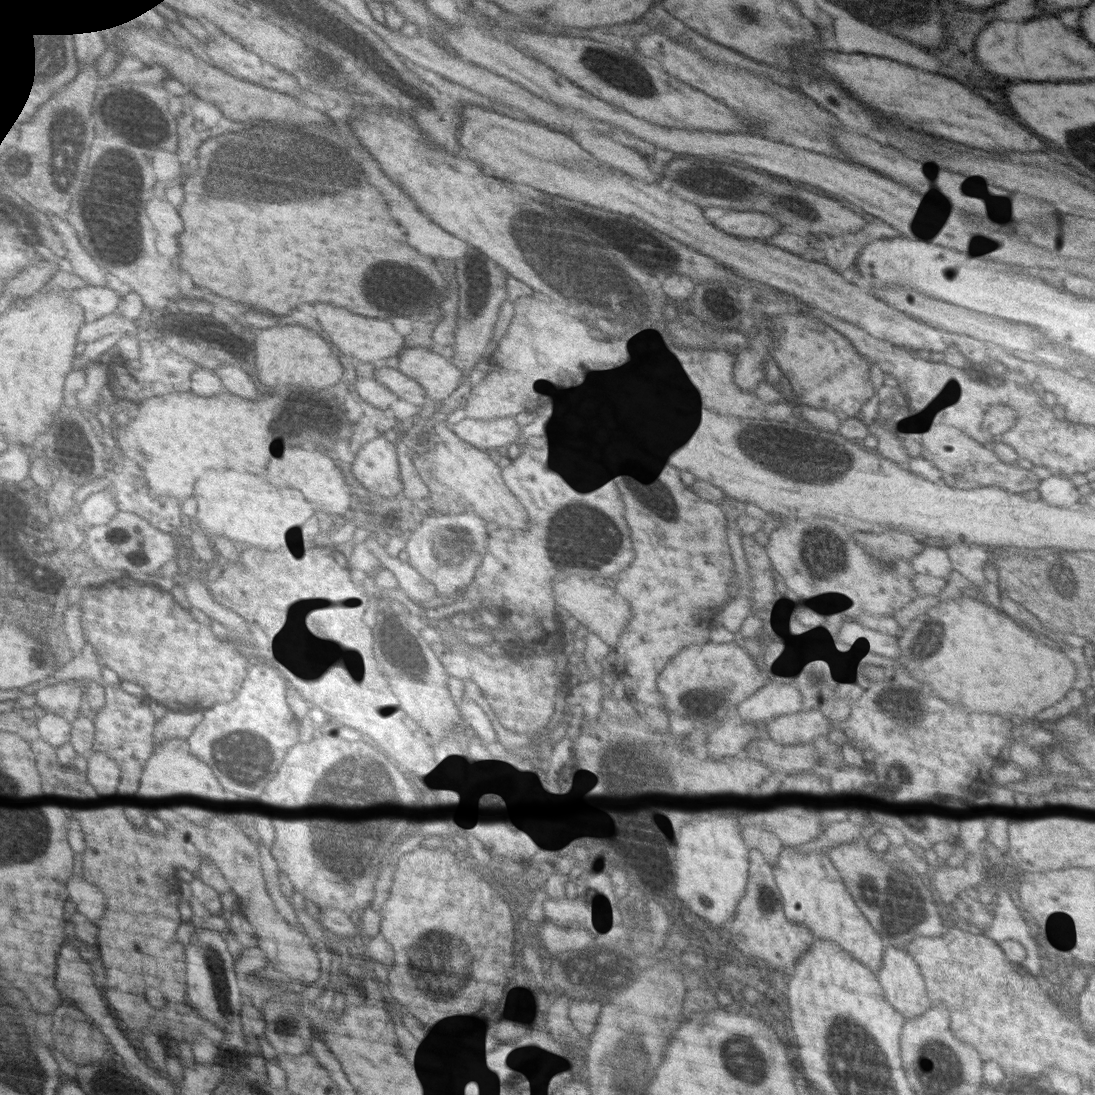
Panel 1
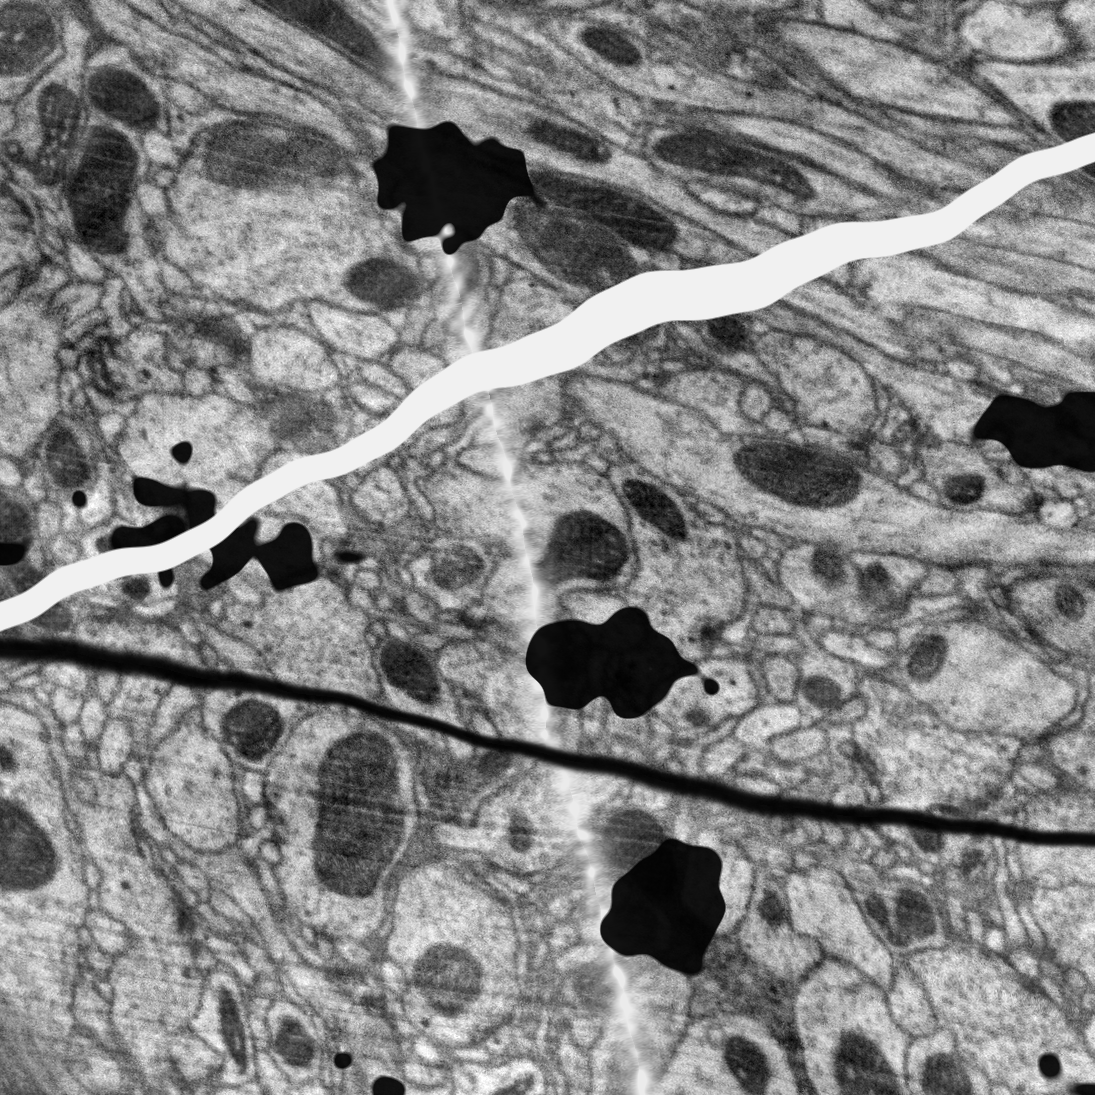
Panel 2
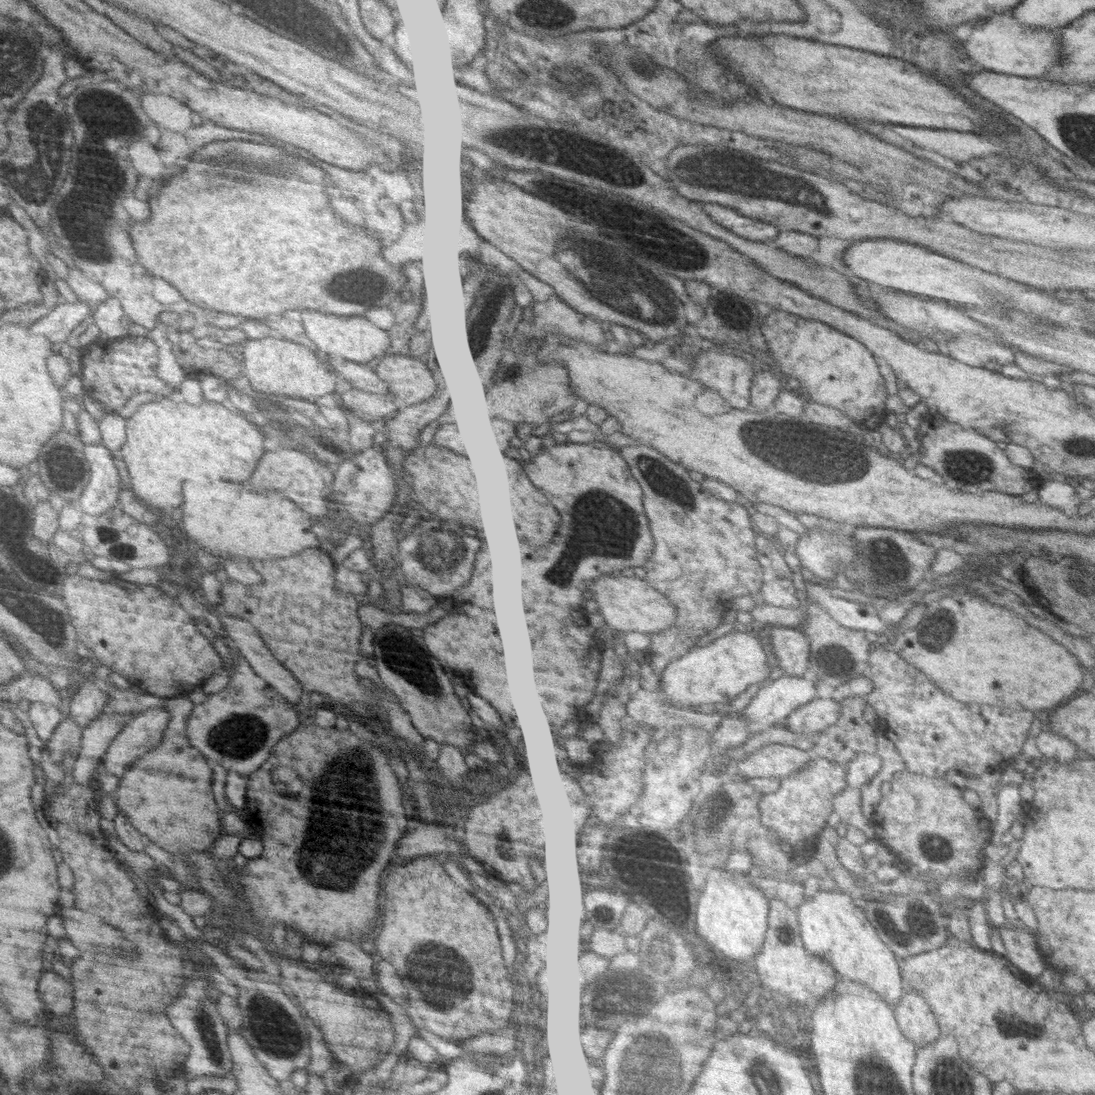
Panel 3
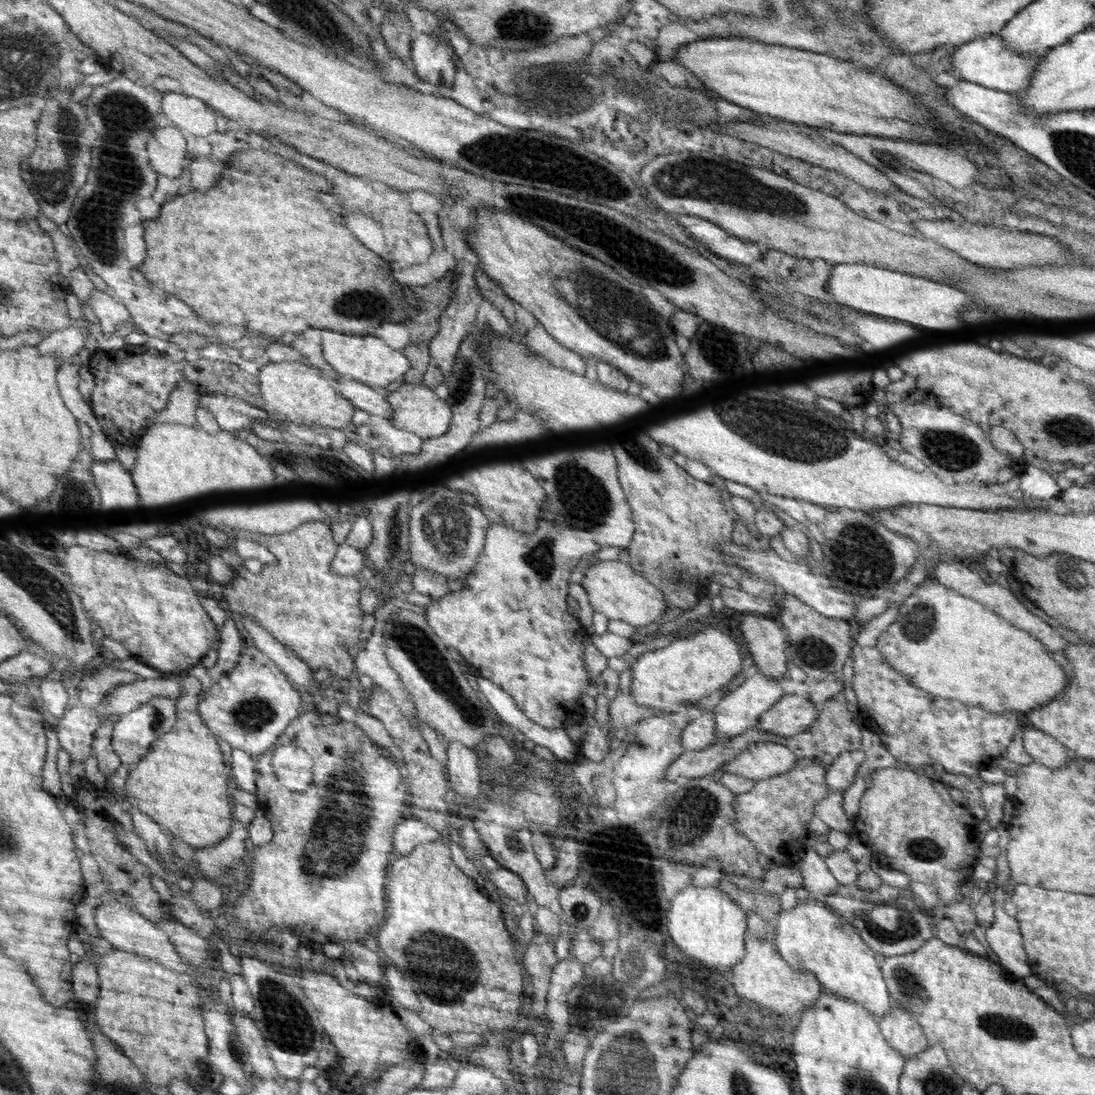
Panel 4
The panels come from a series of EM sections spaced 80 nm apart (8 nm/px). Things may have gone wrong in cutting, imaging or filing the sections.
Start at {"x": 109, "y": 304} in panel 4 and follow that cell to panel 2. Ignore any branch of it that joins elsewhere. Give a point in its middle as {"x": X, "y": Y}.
{"x": 80, "y": 261}

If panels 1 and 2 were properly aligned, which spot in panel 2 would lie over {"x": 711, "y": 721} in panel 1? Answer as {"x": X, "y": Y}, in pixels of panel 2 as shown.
{"x": 712, "y": 730}

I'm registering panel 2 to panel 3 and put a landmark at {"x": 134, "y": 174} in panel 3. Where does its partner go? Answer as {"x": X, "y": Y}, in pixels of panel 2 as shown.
{"x": 145, "y": 158}

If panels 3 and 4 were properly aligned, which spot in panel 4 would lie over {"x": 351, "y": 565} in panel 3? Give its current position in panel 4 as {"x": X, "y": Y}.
{"x": 354, "y": 535}

